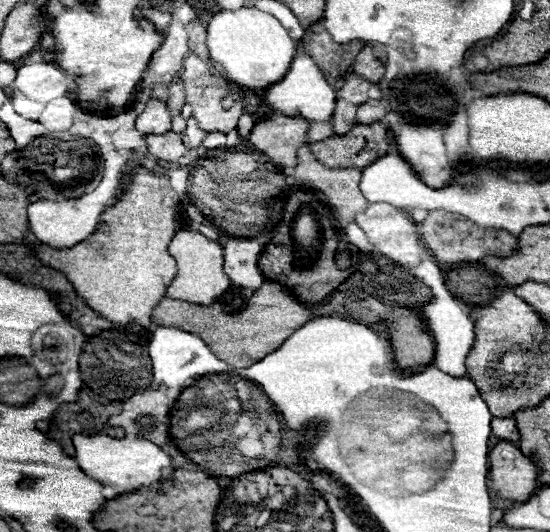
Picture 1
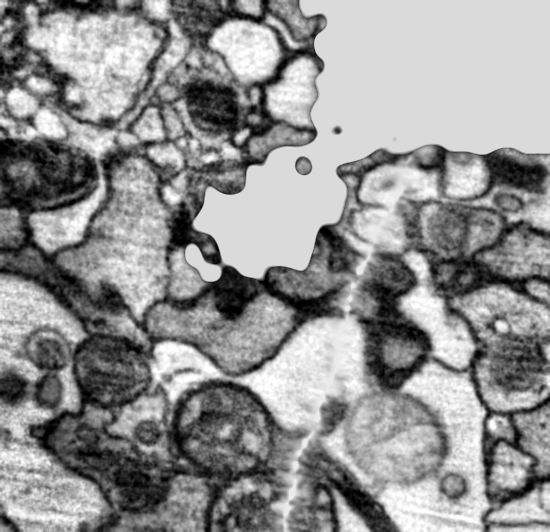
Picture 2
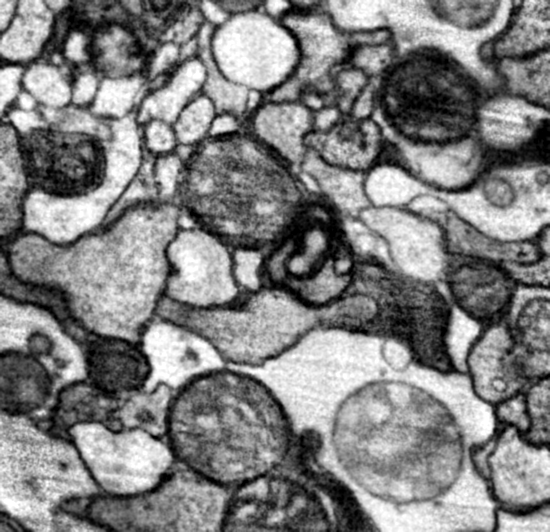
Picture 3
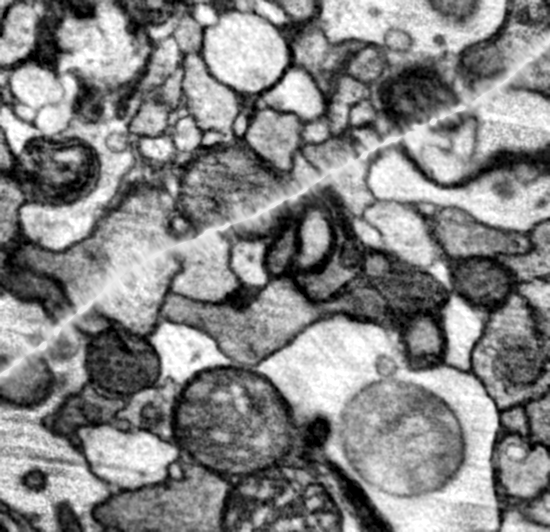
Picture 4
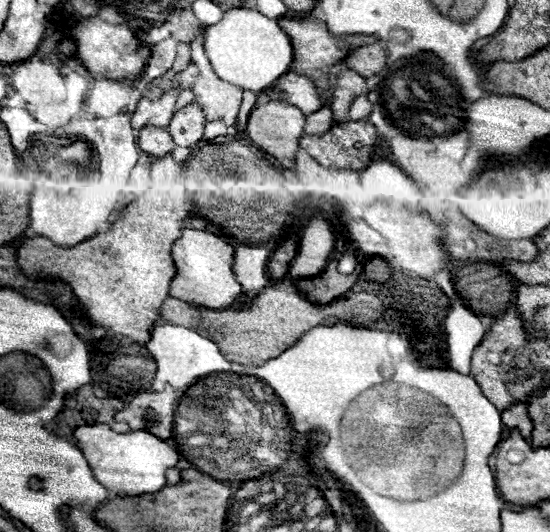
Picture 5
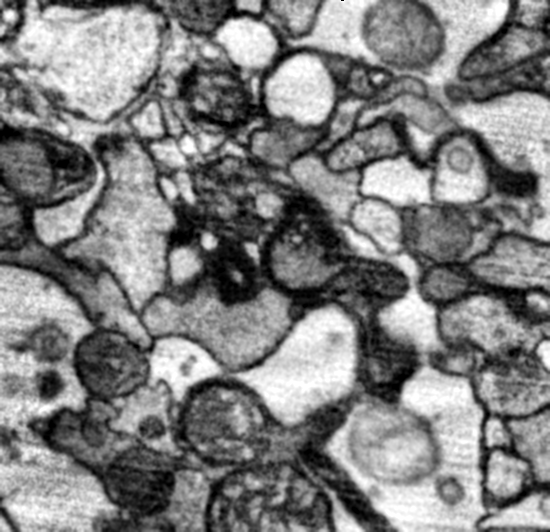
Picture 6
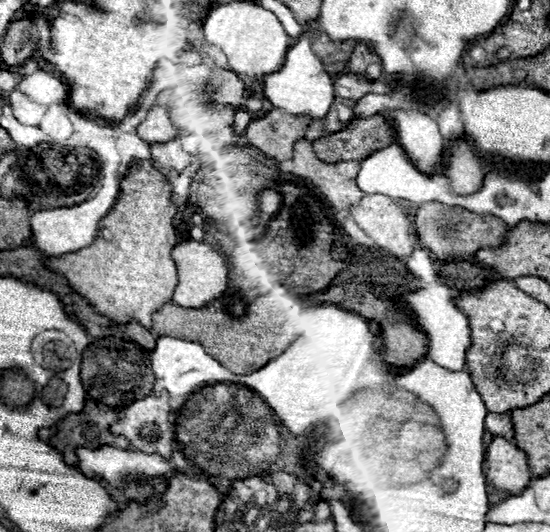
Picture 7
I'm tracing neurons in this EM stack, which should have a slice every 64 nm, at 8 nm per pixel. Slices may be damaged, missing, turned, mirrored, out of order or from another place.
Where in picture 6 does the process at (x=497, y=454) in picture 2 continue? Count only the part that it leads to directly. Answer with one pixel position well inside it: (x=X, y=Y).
(x=505, y=474)

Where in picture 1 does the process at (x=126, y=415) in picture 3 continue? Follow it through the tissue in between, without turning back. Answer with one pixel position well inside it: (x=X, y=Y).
(x=145, y=415)

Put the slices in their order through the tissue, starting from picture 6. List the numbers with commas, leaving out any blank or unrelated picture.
6, 2, 7, 1, 4, 5, 3

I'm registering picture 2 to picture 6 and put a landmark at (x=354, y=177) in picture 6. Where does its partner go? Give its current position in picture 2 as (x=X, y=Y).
(x=352, y=183)

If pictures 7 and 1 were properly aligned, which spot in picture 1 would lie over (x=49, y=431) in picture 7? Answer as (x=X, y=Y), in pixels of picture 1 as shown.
(x=47, y=424)

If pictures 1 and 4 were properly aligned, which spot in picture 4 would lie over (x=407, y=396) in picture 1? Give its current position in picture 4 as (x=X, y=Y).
(x=413, y=392)

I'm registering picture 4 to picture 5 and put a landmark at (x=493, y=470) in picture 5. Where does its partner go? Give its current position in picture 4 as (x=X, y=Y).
(x=494, y=466)

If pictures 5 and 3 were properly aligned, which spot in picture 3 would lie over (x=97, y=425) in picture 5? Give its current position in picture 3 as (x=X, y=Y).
(x=92, y=425)

